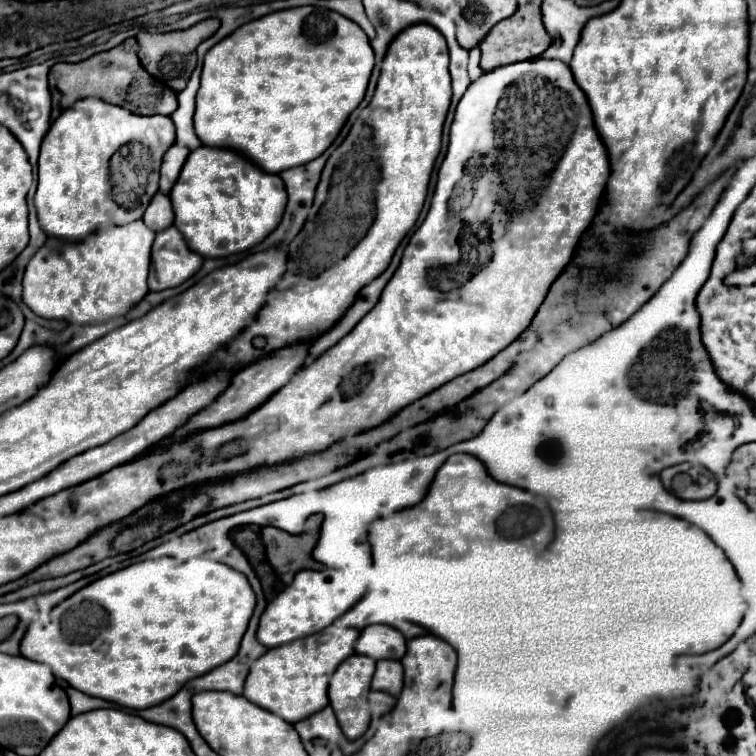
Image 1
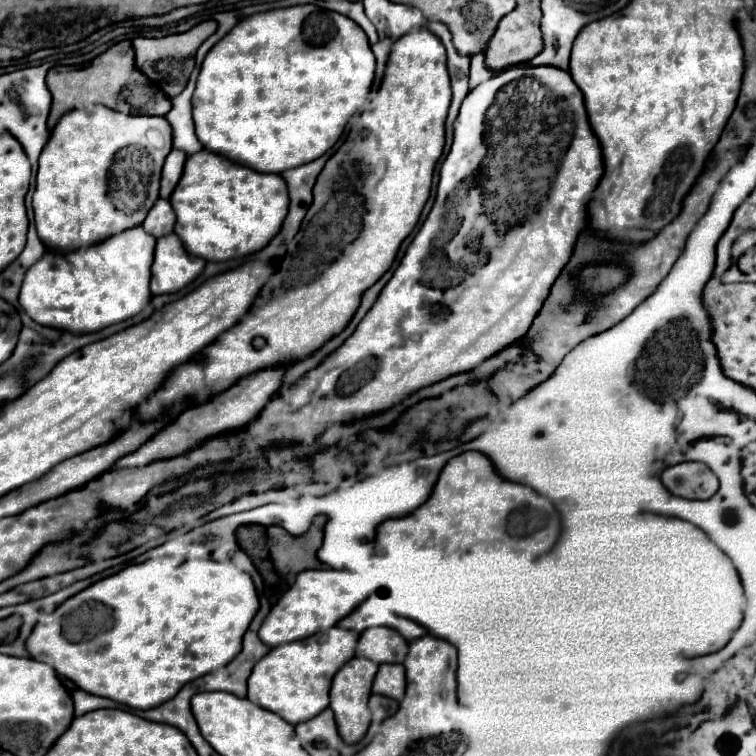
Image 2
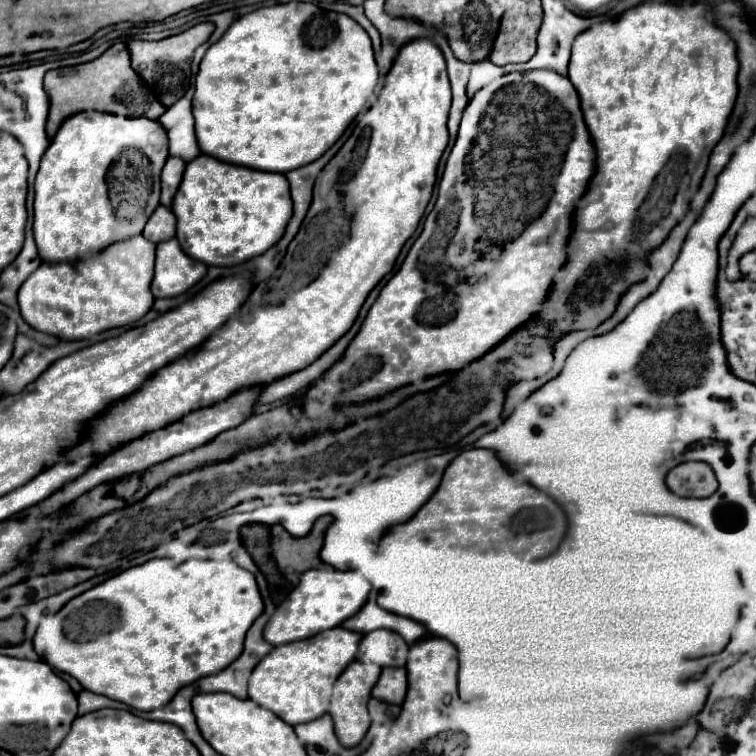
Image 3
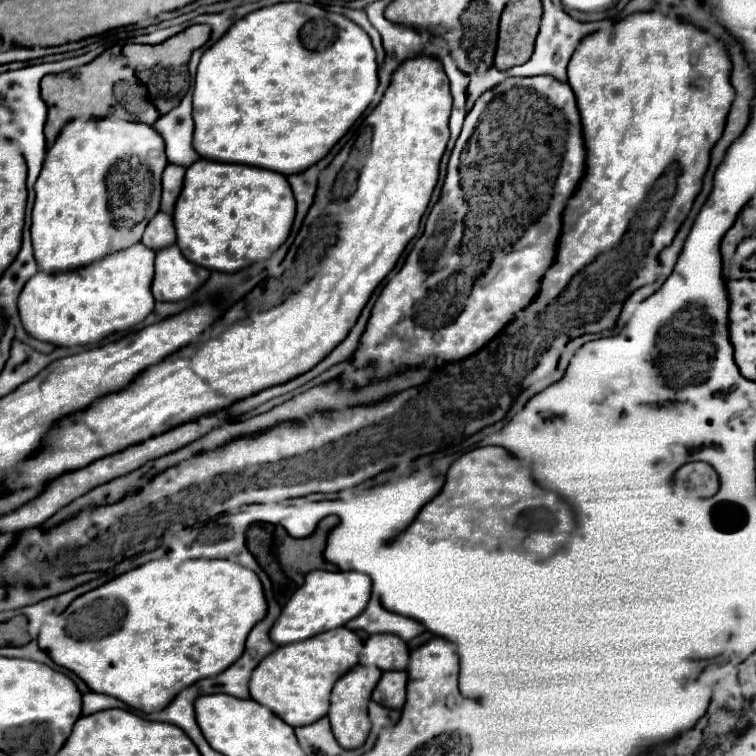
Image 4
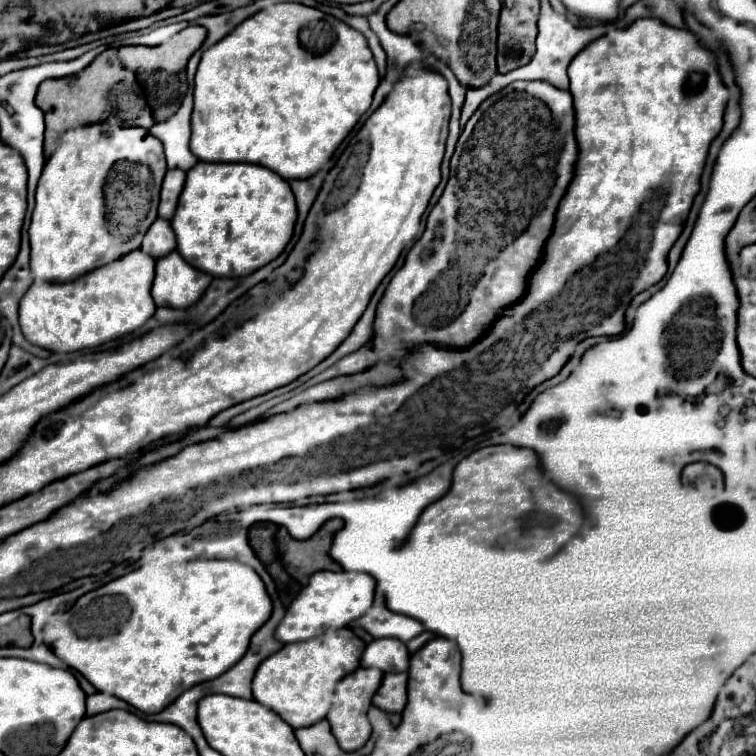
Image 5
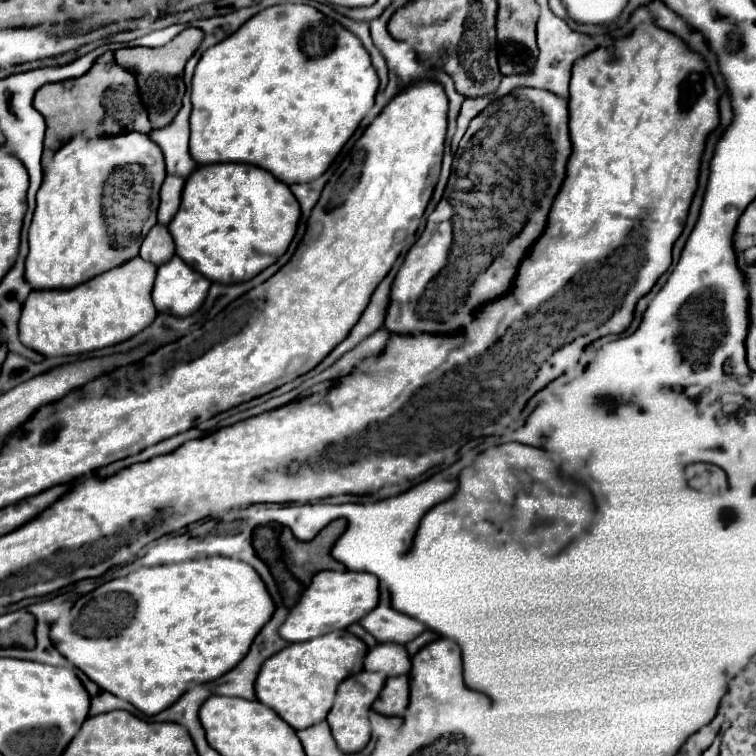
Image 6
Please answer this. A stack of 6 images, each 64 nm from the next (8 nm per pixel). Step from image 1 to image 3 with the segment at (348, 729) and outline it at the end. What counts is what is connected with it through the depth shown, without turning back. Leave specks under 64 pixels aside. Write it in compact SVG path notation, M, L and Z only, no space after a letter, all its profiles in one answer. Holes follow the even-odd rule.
M354 660L346 666L346 670L340 674L340 678L336 680L334 684L334 690L332 690L332 698L330 698L330 706L328 706L328 712L332 714L332 720L334 720L334 728L336 728L336 736L340 738L342 746L356 746L366 730L370 728L370 716L368 716L368 710L366 710L366 704L370 700L370 692L372 692L372 686L376 684L380 676L380 666L372 664L372 662L360 662L360 660Z

